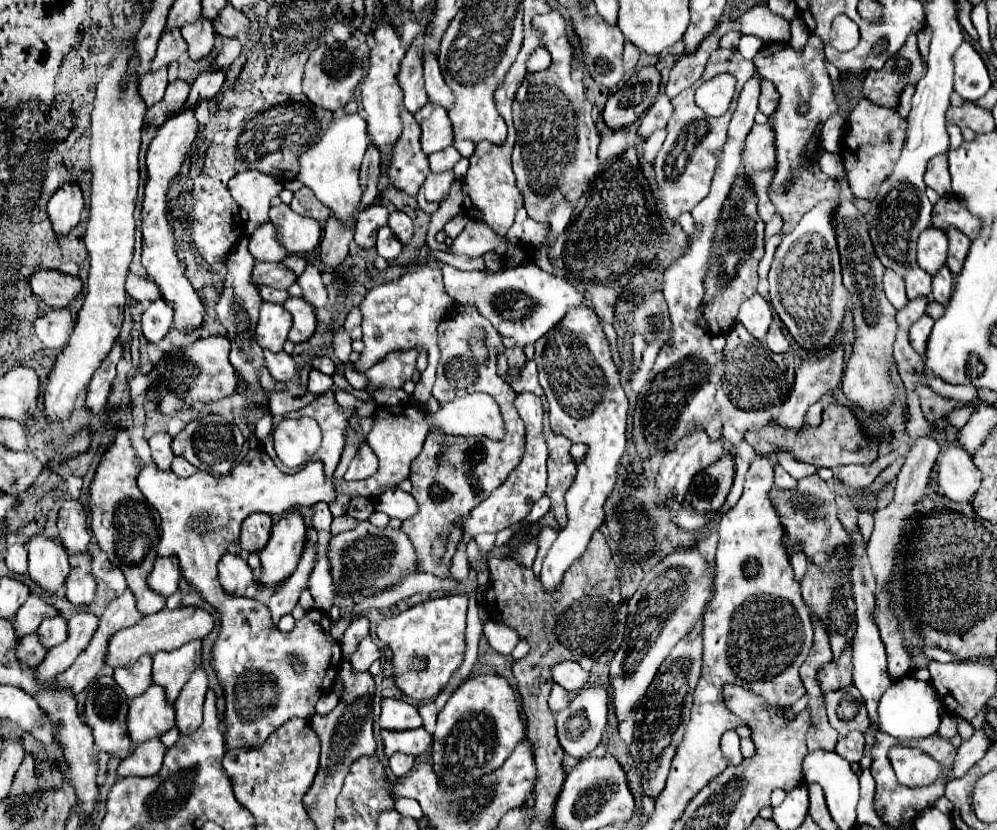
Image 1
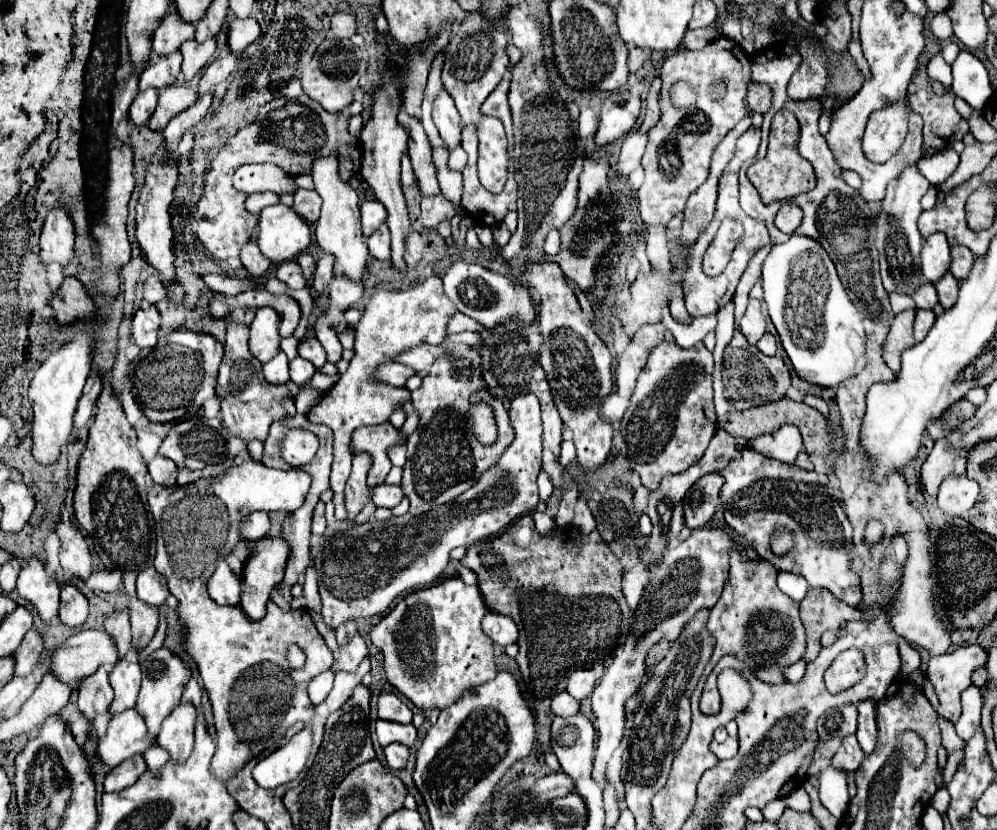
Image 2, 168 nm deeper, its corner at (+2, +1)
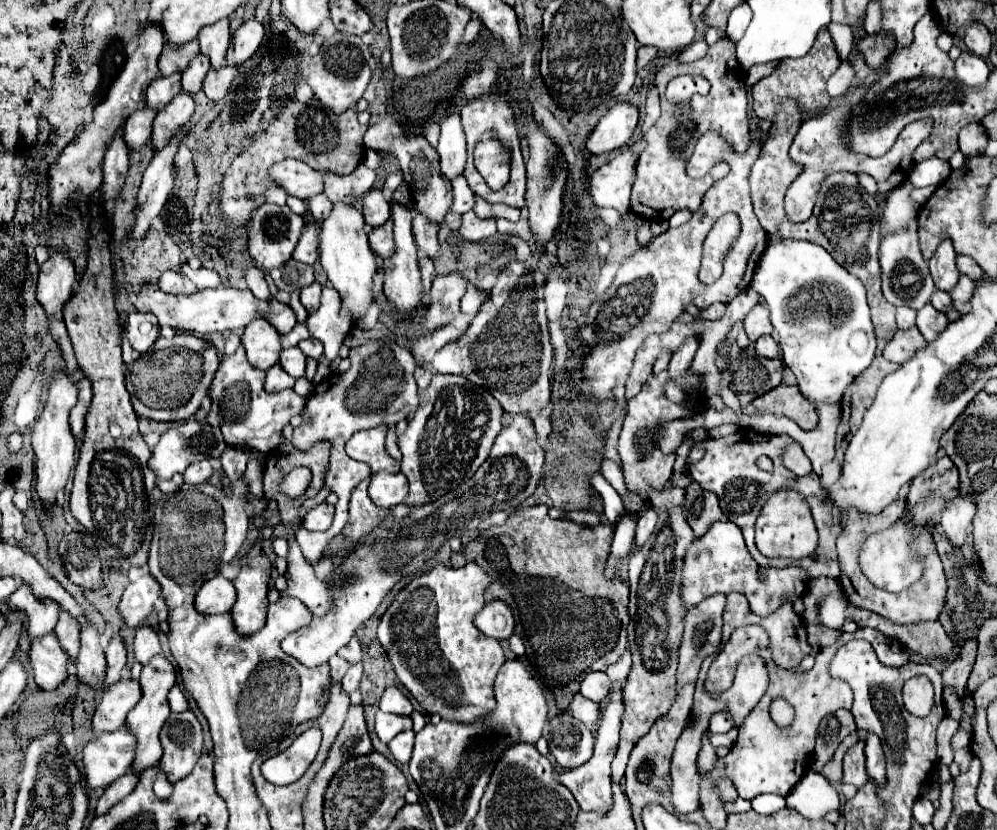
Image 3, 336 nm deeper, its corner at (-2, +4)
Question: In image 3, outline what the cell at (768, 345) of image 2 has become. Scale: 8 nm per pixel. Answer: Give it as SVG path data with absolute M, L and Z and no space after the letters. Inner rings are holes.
M761 336L755 342L755 352L763 358L779 358L779 346L773 336Z

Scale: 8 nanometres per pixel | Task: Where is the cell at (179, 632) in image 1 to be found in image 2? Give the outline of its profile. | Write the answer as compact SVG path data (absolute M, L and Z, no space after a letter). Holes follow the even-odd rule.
M79 631L55 649L51 671L61 677L61 681L79 683L99 667L115 667L117 663L119 649L107 631Z

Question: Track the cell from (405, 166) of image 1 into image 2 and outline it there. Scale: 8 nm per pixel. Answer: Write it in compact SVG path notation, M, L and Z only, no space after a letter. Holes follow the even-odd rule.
M407 153L403 155L403 161L401 161L401 183L403 185L415 185L417 183L413 167L411 167L411 159Z

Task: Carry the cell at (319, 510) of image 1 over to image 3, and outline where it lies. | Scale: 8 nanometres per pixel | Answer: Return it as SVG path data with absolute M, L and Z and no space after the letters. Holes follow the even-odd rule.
M319 504L313 510L309 510L309 514L303 518L303 528L305 530L329 530L333 522L333 506L329 504Z

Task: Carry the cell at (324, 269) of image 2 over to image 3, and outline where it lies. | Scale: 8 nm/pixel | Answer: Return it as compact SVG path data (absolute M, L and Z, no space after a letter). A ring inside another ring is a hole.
M311 284L301 290L301 304L305 306L307 314L313 314L319 308L319 298L321 298L321 284Z

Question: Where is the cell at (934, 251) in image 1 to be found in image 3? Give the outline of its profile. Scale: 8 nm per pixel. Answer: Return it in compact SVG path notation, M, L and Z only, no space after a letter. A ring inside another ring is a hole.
M943 240L939 244L939 248L935 250L933 258L929 260L929 268L931 268L931 276L935 280L935 286L939 290L945 290L949 292L951 288L957 286L959 282L959 270L955 266L955 250L953 250L953 244L951 240Z

